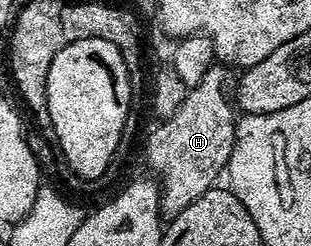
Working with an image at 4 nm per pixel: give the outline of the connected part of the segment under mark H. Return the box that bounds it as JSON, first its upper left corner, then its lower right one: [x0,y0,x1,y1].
[145,66,238,218]

